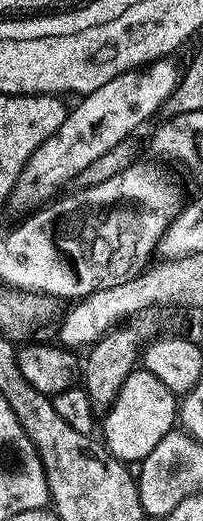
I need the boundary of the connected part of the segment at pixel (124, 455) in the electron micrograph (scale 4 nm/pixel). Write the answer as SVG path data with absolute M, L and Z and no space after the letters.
M134 369L127 377L127 381L123 381L123 389L119 389L119 397L115 397L113 408L103 417L105 446L122 463L140 464L141 460L147 457L147 453L151 453L151 449L155 449L155 445L159 445L159 441L163 441L163 437L167 437L167 433L174 430L176 423L173 422L177 419L177 407L179 411L178 396L173 395L171 389L167 389L167 385L163 385L163 381L159 381L159 377L155 377L144 369Z

